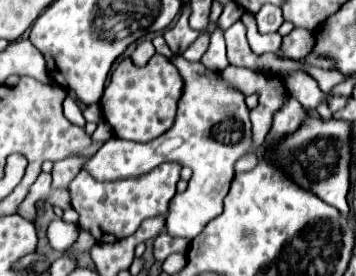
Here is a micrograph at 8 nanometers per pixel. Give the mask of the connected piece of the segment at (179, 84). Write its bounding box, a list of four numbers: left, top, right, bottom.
[102,54,184,142]

